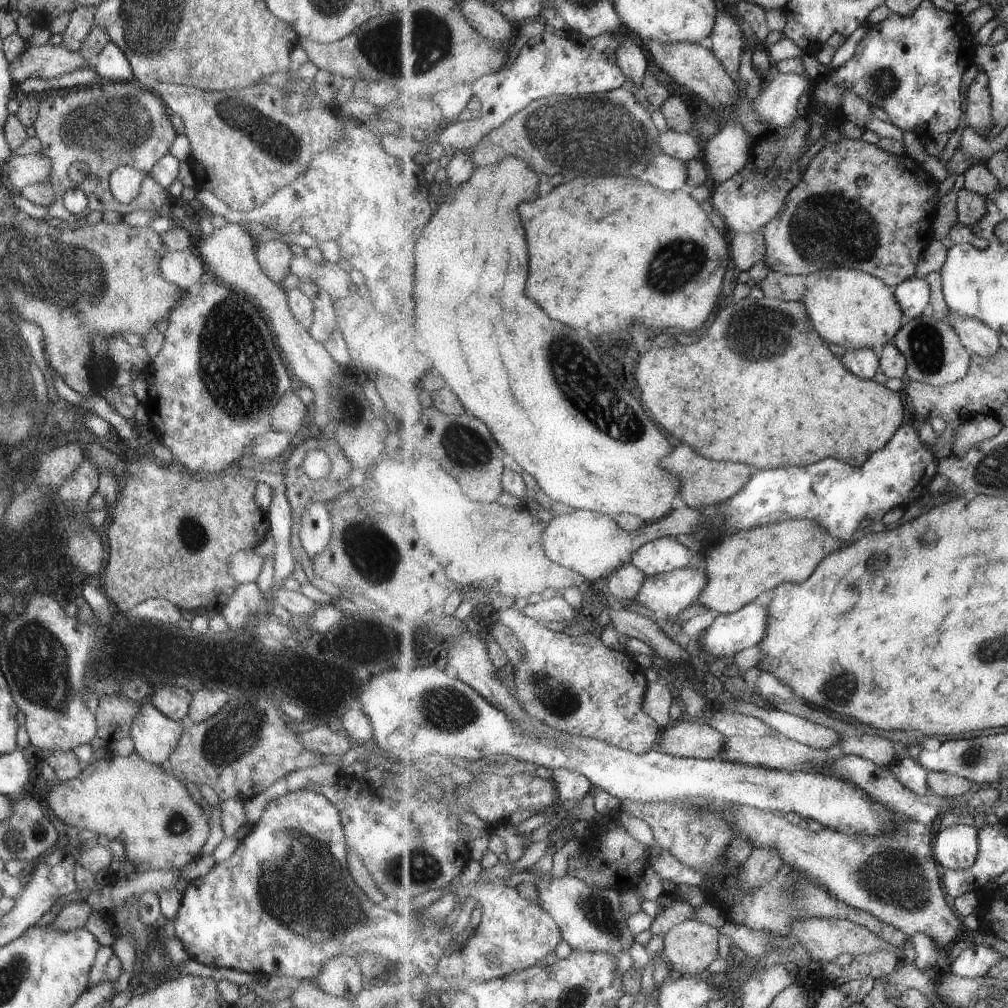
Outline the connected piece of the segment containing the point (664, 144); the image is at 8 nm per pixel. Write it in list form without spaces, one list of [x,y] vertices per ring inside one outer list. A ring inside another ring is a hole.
[[[670,129],[661,134],[660,147],[668,156],[689,164],[691,160],[702,160],[703,146],[690,133],[679,133]]]

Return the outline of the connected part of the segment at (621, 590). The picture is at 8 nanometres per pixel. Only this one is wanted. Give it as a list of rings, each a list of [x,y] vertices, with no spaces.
[[[624,565],[607,579],[608,592],[615,600],[636,600],[647,575],[634,565]]]

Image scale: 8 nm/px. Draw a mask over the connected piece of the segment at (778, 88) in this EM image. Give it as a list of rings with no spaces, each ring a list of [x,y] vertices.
[[[778,73],[771,82],[763,83],[754,102],[759,120],[775,130],[796,126],[799,100],[812,90],[812,82],[806,73]]]

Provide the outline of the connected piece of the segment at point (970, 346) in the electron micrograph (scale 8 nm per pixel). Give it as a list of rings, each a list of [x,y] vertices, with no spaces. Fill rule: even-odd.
[[[951,310],[943,316],[943,320],[958,332],[962,344],[973,355],[994,358],[1002,348],[999,333],[979,320],[961,317]]]

